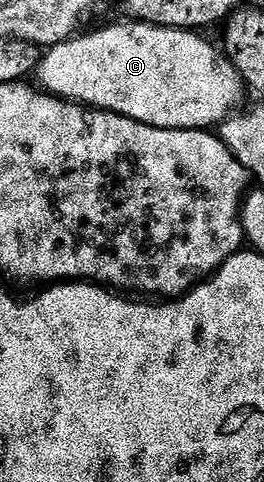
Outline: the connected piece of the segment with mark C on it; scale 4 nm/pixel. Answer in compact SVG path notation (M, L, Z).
M123 20L120 26L107 26L104 30L87 33L80 33L67 42L52 46L42 55L37 79L38 85L48 94L98 110L111 110L114 114L170 130L218 127L244 105L245 83L239 70L220 47L218 50L213 43L206 42L202 33L150 26L138 20Z

